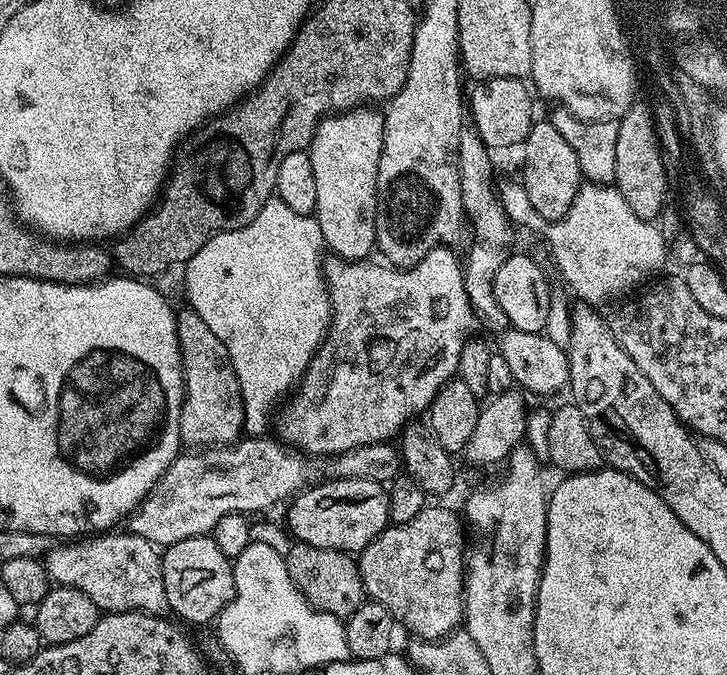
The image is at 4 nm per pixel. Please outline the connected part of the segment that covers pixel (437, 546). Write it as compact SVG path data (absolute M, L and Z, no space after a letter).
M425 506L418 518L414 518L405 524L392 524L384 529L384 532L372 544L368 545L363 552L359 553L358 565L360 577L364 583L365 593L375 603L386 606L386 610L390 610L390 614L394 614L394 618L398 618L398 622L402 622L405 628L413 637L423 638L425 640L439 640L459 629L464 619L464 573L466 571L466 524L456 512L451 512L448 508L432 508Z

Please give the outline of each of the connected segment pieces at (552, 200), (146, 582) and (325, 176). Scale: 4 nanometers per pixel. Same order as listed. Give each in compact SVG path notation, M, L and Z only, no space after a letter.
M533 123L532 133L525 138L524 178L522 185L528 191L532 206L547 222L560 221L571 208L582 185L578 154L574 154L574 146L566 142L566 138L556 129L555 123Z
M127 530L115 532L85 539L88 540L85 544L68 542L65 548L57 552L49 551L46 556L49 577L57 585L82 590L82 594L89 596L97 608L105 613L167 613L169 606L164 585L164 565L157 545Z
M349 110L333 114L320 121L310 137L306 151L312 171L316 173L316 211L314 219L320 227L320 238L333 248L339 259L349 262L364 262L369 259L376 244L376 228L364 224L364 203L372 188L372 171L378 168L377 149L372 149L372 140L379 141L382 124L368 112Z

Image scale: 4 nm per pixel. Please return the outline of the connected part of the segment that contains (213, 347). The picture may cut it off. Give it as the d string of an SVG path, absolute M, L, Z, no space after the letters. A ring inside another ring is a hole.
M190 306L176 312L176 333L180 343L180 367L184 369L184 398L190 405L192 424L208 436L236 438L244 432L244 399L234 374L230 354L200 314Z

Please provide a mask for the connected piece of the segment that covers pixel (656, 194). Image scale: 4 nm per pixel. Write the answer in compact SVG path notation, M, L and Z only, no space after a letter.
M646 104L632 105L626 115L622 116L615 127L615 187L623 193L632 210L644 220L653 221L666 199L666 193L658 184L665 172L664 166L656 164L661 152L654 152L656 147L654 134L656 125Z

